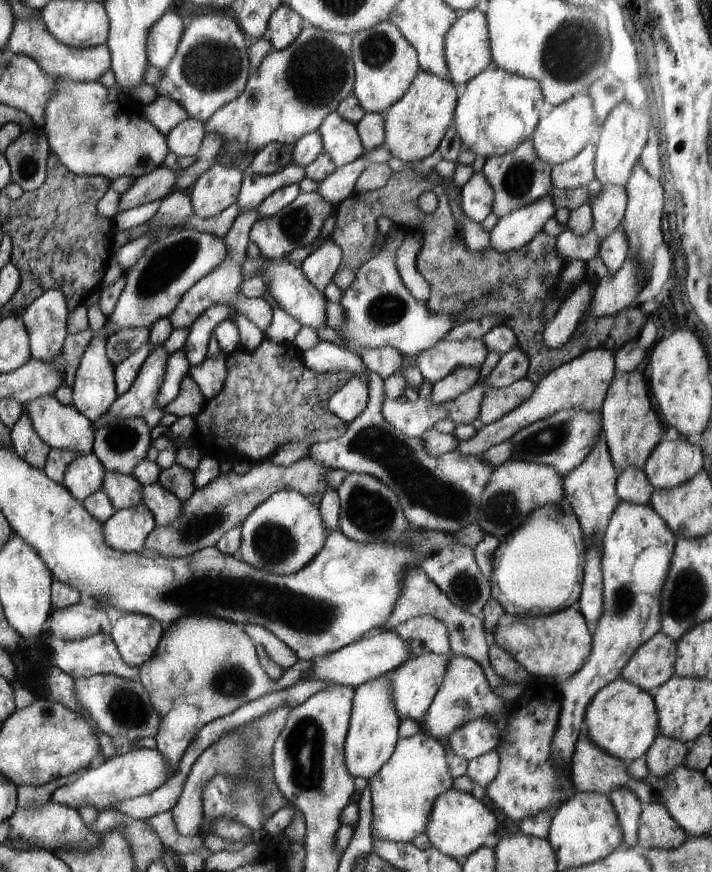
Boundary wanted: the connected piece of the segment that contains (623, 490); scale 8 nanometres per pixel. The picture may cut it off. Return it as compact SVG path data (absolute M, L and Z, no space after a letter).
M625 468L617 478L616 492L622 501L646 505L653 489L642 468Z

